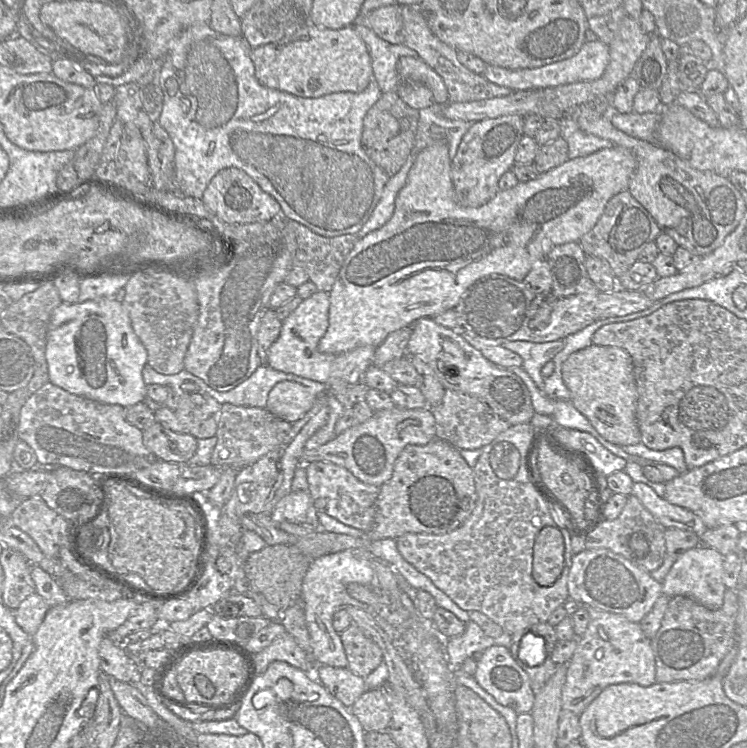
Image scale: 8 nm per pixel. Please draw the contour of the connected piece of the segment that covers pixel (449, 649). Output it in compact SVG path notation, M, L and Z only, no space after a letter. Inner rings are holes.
M472 621L465 623L465 631L458 636L446 639L445 653L451 669L461 669L463 661L474 652L483 652L495 644L493 638L487 636Z

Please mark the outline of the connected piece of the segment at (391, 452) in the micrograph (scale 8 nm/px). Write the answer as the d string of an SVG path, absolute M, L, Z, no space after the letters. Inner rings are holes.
M394 407L392 409L374 412L369 420L347 429L345 432L334 437L334 439L317 449L311 451L305 449L300 457L300 465L305 465L314 461L330 462L346 468L361 482L380 488L392 477L394 464L406 446L426 445L435 438L436 424L431 408L425 407L408 410Z

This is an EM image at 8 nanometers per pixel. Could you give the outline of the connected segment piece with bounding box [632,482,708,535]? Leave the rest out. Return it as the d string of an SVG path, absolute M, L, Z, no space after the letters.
M633 483L632 495L636 496L653 518L665 528L678 528L697 535L703 534L708 529L692 511L669 503L644 483Z

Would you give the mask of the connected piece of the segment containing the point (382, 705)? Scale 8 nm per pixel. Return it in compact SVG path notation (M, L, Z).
M381 688L365 690L350 710L365 732L388 730L391 712Z

